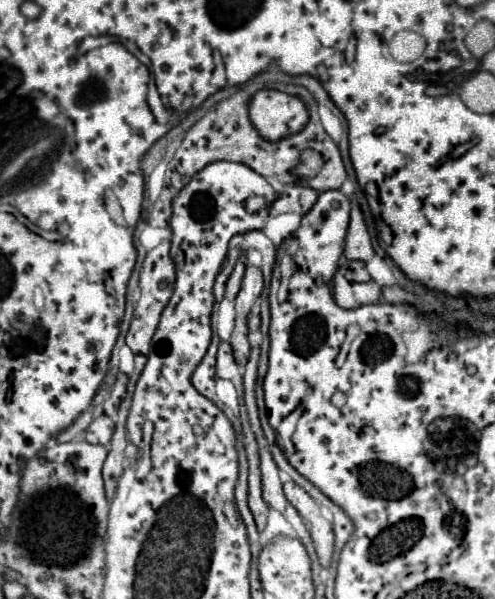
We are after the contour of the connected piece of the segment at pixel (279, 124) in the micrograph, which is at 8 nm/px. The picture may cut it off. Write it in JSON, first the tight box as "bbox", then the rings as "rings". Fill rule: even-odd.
{"bbox":[247,89,309,141],"rings":[[[259,89],[247,107],[249,121],[265,141],[279,141],[299,133],[309,119],[301,99],[275,89]]]}

